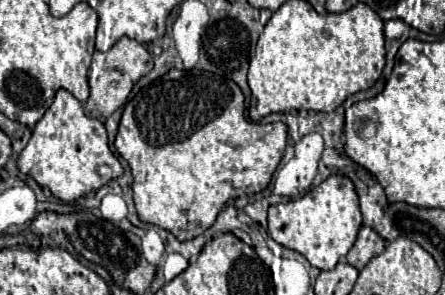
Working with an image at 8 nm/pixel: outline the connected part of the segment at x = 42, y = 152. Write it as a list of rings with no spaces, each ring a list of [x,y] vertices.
[[[64,89],[56,93],[52,105],[36,123],[28,145],[18,157],[18,169],[66,203],[76,201],[90,191],[98,191],[110,179],[122,175],[122,165],[108,147],[104,123],[86,117],[82,103]]]

